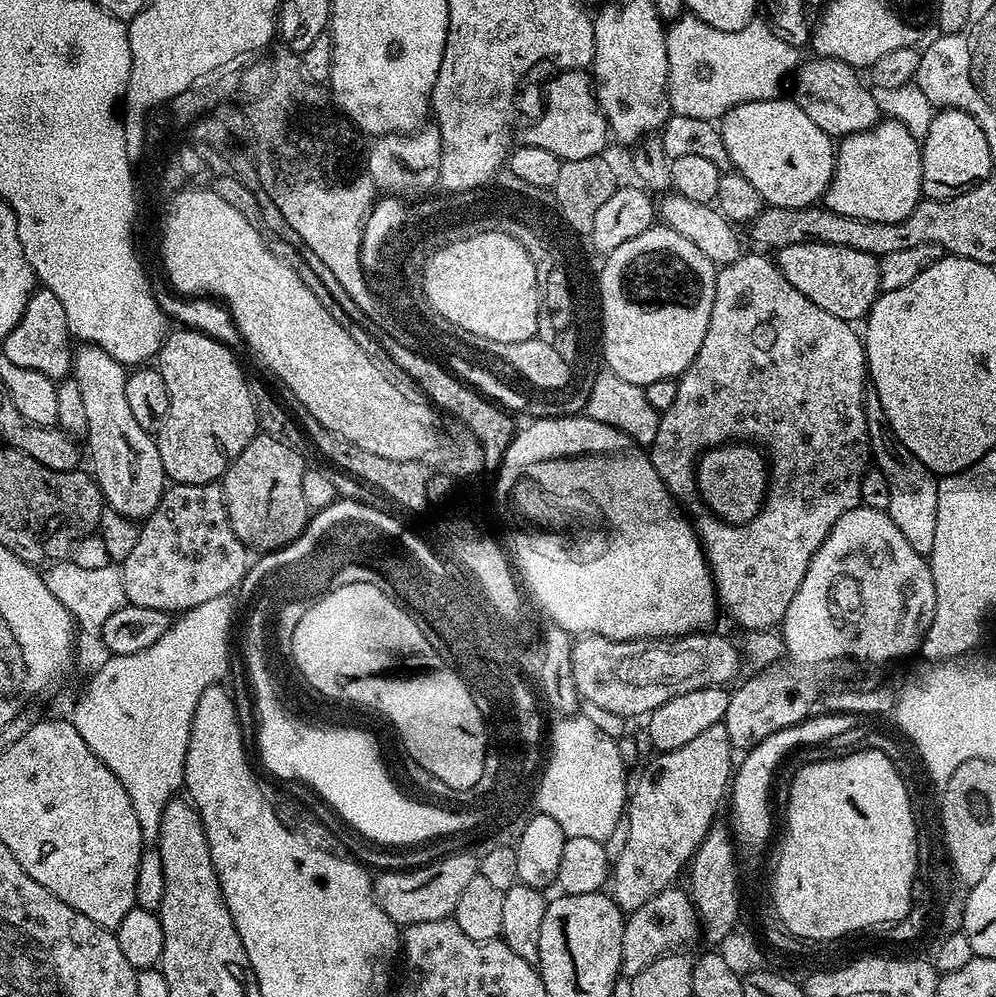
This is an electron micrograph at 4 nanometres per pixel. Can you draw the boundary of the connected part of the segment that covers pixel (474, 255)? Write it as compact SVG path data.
M480 230L465 240L454 241L452 244L445 244L435 249L437 252L429 258L424 264L424 296L428 299L428 304L433 308L431 310L437 317L446 319L457 328L461 333L469 332L472 336L481 336L484 342L493 340L494 342L527 342L537 335L536 332L540 328L540 314L542 316L542 297L541 286L536 277L534 263L530 260L530 255L521 244L514 239L508 237L506 233L490 232Z

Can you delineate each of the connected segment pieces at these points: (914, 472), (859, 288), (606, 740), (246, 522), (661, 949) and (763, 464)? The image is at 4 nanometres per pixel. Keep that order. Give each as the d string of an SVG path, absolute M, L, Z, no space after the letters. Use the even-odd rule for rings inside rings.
M875 390L865 391L864 409L866 410L866 426L872 447L871 459L874 468L885 475L889 486L890 500L887 514L898 526L899 532L906 537L906 542L918 550L925 558L934 550L934 530L938 530L938 486L937 477L918 458L910 455L894 434L890 422L886 418L886 410L882 410L882 402L878 402Z
M810 242L809 244L799 244L798 246L786 246L779 249L774 256L776 265L782 270L786 282L794 286L814 306L822 306L826 314L834 314L834 318L842 318L849 322L860 322L868 315L872 308L872 303L880 295L880 261L875 256L866 254L862 250L850 250L850 246L830 246L822 242Z
M561 715L553 726L552 753L544 773L543 768L539 773L534 804L540 814L554 818L567 837L608 842L617 835L625 819L630 776L628 780L625 764L618 754L617 737L603 732L590 717L580 715Z
M257 434L252 441L232 460L232 465L224 471L222 487L226 498L226 508L230 514L230 524L234 526L234 534L249 549L273 550L281 548L297 539L310 519L310 509L306 506L306 497L302 494L302 478L306 471L306 463L295 452L296 448L278 437Z
M673 886L654 894L654 898L650 898L650 902L642 902L642 906L638 906L638 910L627 913L622 930L621 973L628 978L638 975L647 964L654 962L658 957L673 950L683 949L683 944L690 943L699 932L702 932L699 915L692 904L691 896L683 887Z
M733 442L721 444L718 448L710 448L694 465L696 488L704 499L703 507L728 524L745 524L758 514L758 510L764 504L764 495L768 493L769 471L765 453L751 442Z

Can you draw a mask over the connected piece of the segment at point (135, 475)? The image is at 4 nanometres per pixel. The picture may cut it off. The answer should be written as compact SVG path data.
M84 344L75 349L71 375L78 382L86 409L86 460L92 463L90 475L100 487L105 505L125 520L147 520L162 498L166 477L155 435L142 430L130 411L126 399L128 372L125 365L110 358L106 350Z

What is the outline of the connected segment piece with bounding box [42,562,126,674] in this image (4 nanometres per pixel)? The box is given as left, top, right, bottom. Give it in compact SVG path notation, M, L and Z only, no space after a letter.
M52 562L43 569L42 575L46 582L46 590L66 606L68 613L78 629L78 635L74 645L74 660L84 674L91 674L102 670L109 658L109 651L104 645L104 627L110 614L114 610L124 607L124 587L122 586L122 574L115 563L106 566L94 566L87 568L79 562Z

